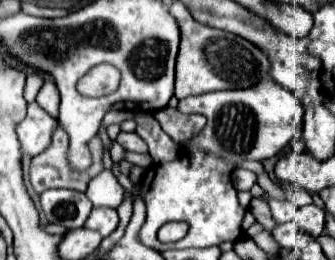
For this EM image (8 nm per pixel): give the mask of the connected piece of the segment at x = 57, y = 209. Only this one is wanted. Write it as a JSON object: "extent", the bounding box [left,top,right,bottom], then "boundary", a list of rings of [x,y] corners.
{"extent":[41,190,91,230],"boundary":[[[45,190],[41,194],[41,208],[49,222],[61,224],[67,230],[81,228],[91,212],[91,204],[85,194],[75,190]]]}

